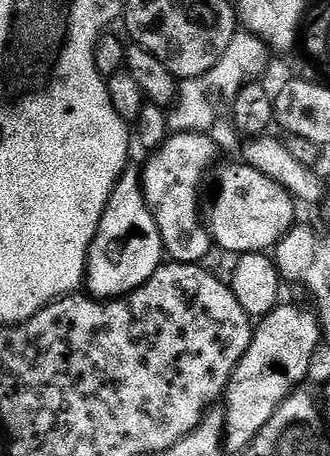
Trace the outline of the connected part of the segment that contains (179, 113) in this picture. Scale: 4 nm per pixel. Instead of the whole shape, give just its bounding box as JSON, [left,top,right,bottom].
[168,31,270,134]

